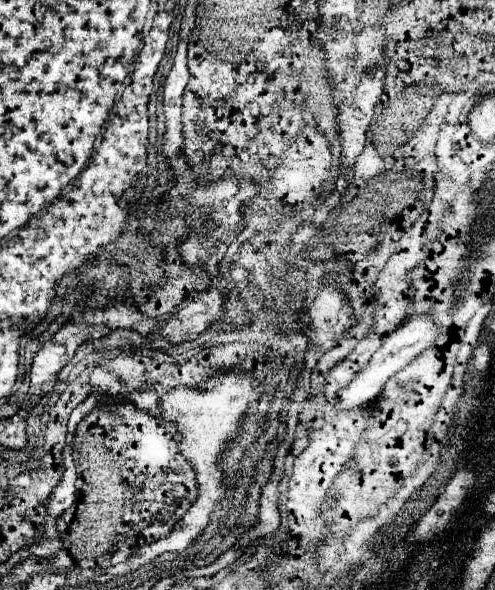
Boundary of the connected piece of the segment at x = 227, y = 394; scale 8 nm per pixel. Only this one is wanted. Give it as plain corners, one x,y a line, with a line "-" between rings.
216,370
208,376
204,388
174,388
164,390
160,384
152,386
154,390
140,392
144,406
140,410
158,416
170,414
170,420
176,424
176,432
180,436
180,454
192,464
198,484
198,498
184,514
184,518
170,532
170,550
184,552
208,526
210,512
218,504
218,500
226,494
224,472
218,464
220,454
226,450
226,442
236,438
236,432
242,422
242,414
256,400
256,380
244,372
222,372

